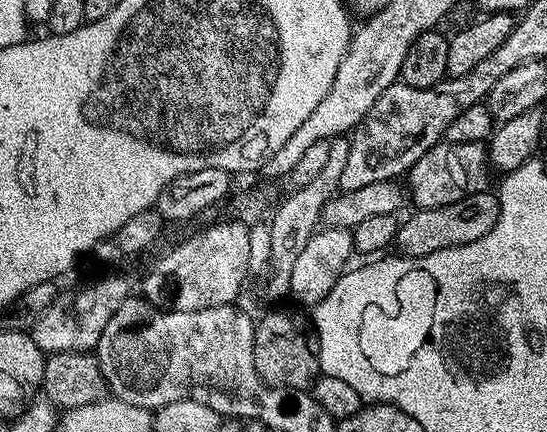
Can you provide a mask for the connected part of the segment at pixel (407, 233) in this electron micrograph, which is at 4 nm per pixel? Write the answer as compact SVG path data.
M490 190L478 191L476 195L466 195L461 201L453 201L453 205L424 207L412 212L407 220L404 218L400 222L393 244L394 250L400 255L406 255L408 259L425 257L429 253L457 245L469 245L485 237L485 233L497 225L499 197Z

